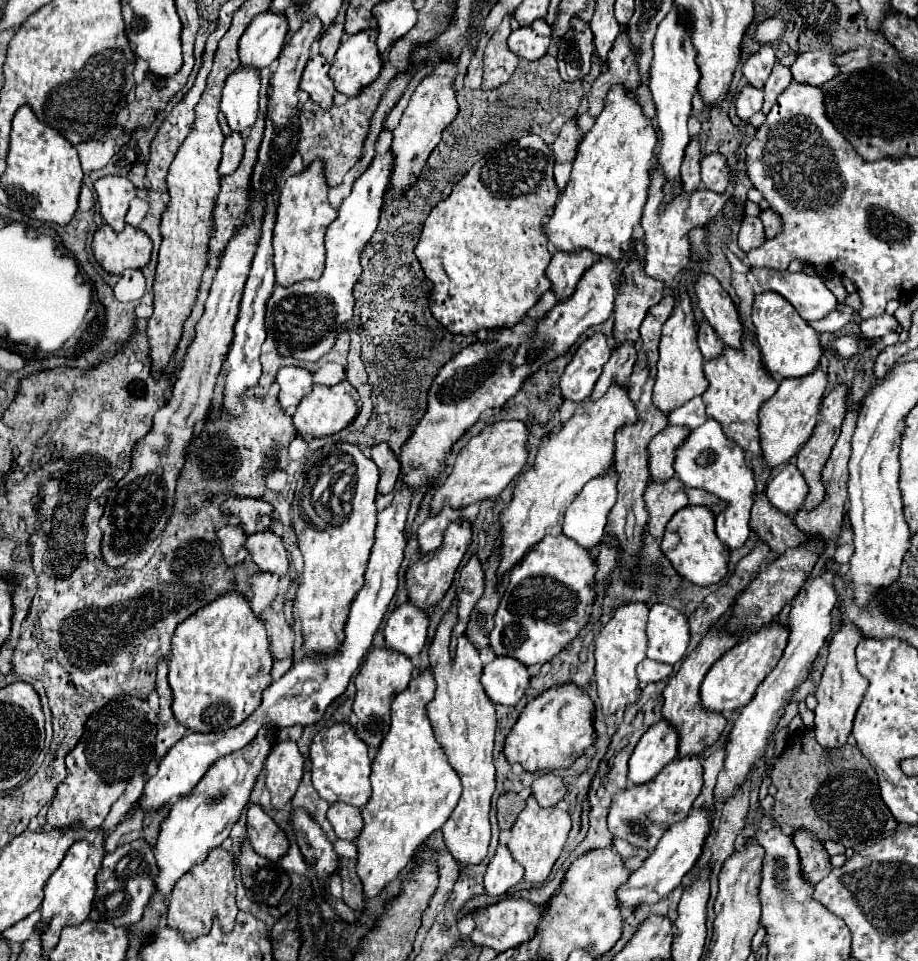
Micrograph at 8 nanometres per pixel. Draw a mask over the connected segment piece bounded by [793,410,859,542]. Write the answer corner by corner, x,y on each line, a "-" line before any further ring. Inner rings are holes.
847,410
845,414
845,422
843,422
843,428
841,428
841,436
837,438
835,446
833,446
833,452
823,468
823,484
825,484
825,498
823,502
811,510
811,512
805,512
805,510
799,510
793,518
795,526
799,530
803,530
807,536
819,536
823,538
825,542
833,540
839,536
839,530
841,530
841,522
843,522
843,516
845,516
845,506
847,506
847,462
849,462
849,456
851,456
851,434
855,430
855,422
857,422
857,414
859,410

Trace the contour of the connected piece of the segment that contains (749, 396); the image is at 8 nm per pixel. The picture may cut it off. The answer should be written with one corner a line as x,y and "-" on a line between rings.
743,326
743,340
741,348
723,346
723,354
707,360
703,364
703,372
709,380
709,388
703,392
703,402
707,406
707,416
717,420
723,426
727,438
731,438
743,450
749,450
753,456
761,458
759,446
759,406
769,400
775,390
777,382
761,368
761,356
755,346
755,334
747,326

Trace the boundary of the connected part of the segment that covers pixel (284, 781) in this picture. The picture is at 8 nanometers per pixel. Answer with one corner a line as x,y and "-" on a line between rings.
293,740
273,744
265,760
265,778
275,810
281,810
293,798
303,776
303,762
305,760

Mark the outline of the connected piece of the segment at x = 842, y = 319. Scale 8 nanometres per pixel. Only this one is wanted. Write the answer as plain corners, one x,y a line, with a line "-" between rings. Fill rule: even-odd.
839,304
837,310
833,310
829,316
821,318
821,320
815,320
815,322
809,322
811,328
815,328
817,332
837,332
841,330
849,320
851,320
851,308
845,306
845,304

